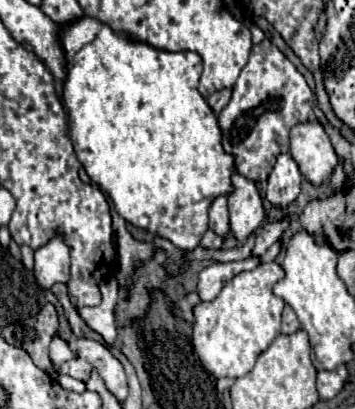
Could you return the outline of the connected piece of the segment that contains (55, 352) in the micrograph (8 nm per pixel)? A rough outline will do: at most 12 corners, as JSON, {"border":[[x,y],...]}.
{"border":[[54,336],[50,358],[58,368],[62,362],[76,358],[66,340]]}

